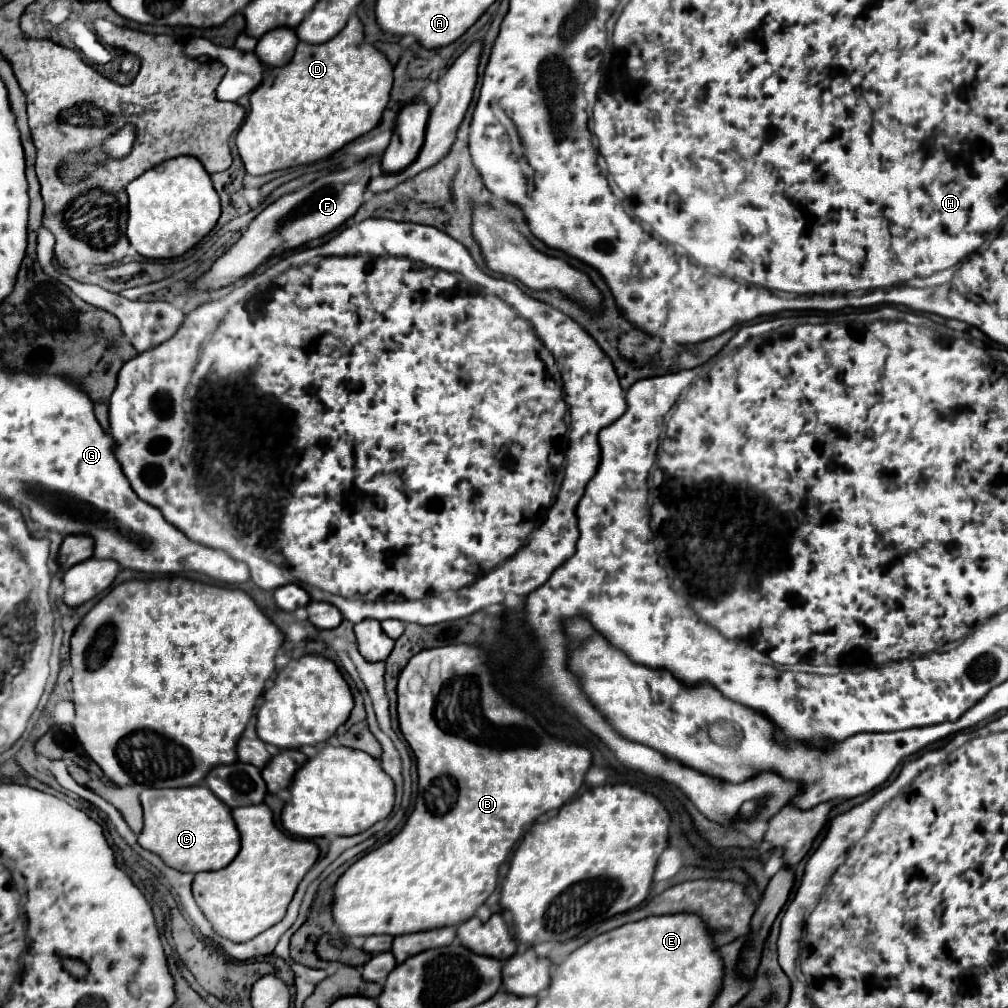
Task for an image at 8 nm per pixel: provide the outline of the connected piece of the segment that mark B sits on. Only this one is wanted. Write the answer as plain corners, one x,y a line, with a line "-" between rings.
459,644
459,646
443,646
443,648
431,648
431,650
419,652
417,656
413,656
413,660
409,660
409,664
401,672
397,696
399,696
399,704
397,704
399,730
417,758
419,796
415,802
415,810
409,814
405,826
389,842
385,842
383,846
367,852
363,858
353,862
339,876
339,880
333,886
333,902
331,902
333,920
339,926
341,934
349,936
349,938
351,936
373,936
373,934
401,936
401,934
413,934
413,932
427,932
427,930
435,930
435,928
457,926
457,924
473,918
477,908
497,888
497,870
499,870
501,862
507,858
511,846
521,838
523,826
531,824
535,818
543,816
549,810
561,808
581,788
583,778
585,778
587,770
591,768
591,752
587,748
579,748
575,744
553,740
535,724
535,720
531,716
519,712
501,694
497,694
497,690
491,686
491,674
487,672
487,668
483,664
483,652
477,648

